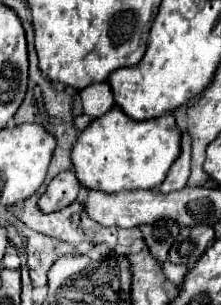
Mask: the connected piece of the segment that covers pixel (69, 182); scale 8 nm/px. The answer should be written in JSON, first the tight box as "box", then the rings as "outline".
{"box":[38,171,80,213],"outline":[[[62,171],[58,177],[54,177],[50,181],[44,195],[40,197],[38,207],[46,213],[64,209],[64,207],[68,207],[70,203],[76,201],[78,189],[80,189],[80,181],[76,179],[76,173],[74,171]]]}

